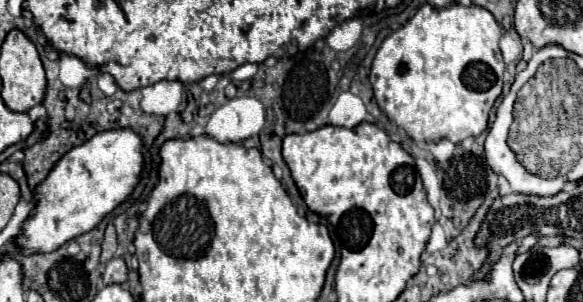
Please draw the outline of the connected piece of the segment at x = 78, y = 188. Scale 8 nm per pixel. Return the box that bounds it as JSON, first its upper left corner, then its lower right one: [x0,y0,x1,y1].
[16,128,146,254]

